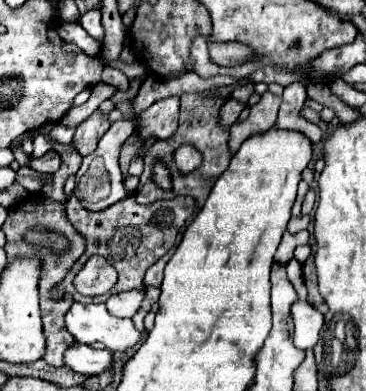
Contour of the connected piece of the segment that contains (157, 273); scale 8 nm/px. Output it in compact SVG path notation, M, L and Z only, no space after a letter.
M164 255L160 261L156 261L156 265L152 265L152 269L148 269L144 283L152 285L152 287L160 287L162 285L162 271L164 271L166 263L168 263L168 255Z

